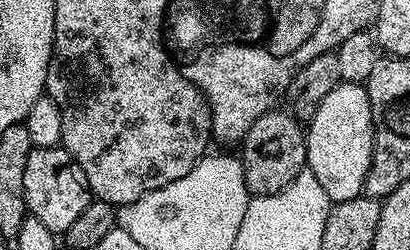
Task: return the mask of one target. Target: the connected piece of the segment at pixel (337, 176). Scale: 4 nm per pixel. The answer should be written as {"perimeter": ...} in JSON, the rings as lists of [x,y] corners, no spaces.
{"perimeter":[[[340,81],[333,91],[329,91],[329,95],[325,95],[325,99],[321,99],[321,107],[317,107],[311,116],[305,132],[307,169],[315,176],[317,183],[321,183],[321,188],[331,202],[348,201],[360,196],[365,175],[369,175],[375,138],[373,111],[366,84]]]}

